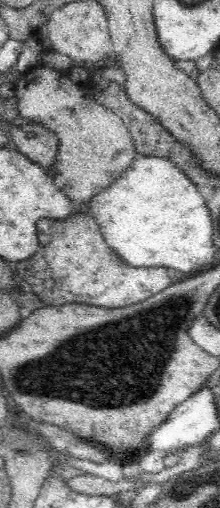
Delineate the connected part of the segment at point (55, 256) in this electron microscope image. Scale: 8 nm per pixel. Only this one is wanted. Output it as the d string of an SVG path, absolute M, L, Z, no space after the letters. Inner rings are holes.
M75 212L65 222L43 218L37 222L37 232L37 254L29 260L19 261L17 273L46 306L82 303L105 308L125 308L159 294L171 284L169 269L165 267L141 270L121 262L119 256L105 244L97 221L89 212Z

